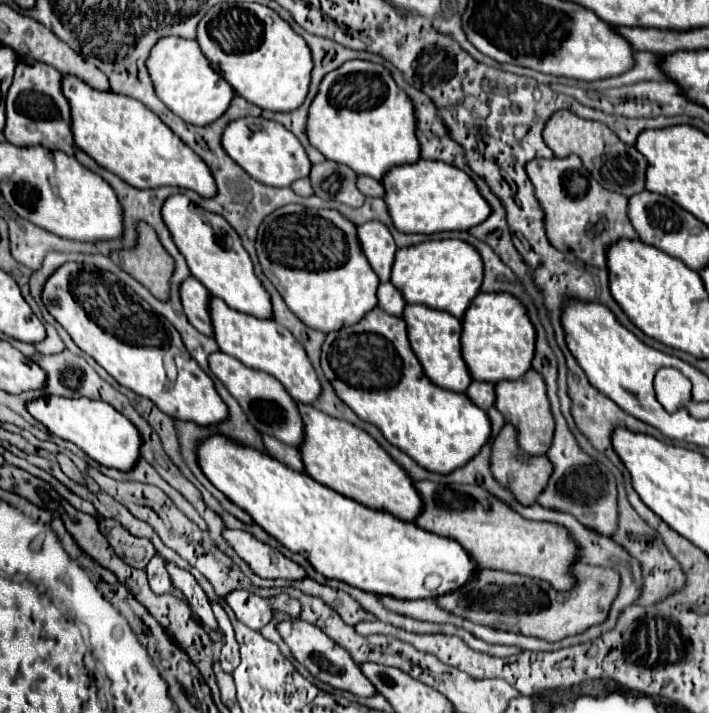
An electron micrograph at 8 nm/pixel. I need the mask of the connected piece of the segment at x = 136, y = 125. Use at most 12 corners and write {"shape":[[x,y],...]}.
{"shape":[[64,76],[78,148],[130,186],[216,194],[142,102]]}

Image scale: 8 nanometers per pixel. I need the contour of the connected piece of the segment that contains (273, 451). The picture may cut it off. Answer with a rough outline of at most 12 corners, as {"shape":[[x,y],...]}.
{"shape":[[264,438],[270,456],[296,472],[306,472],[298,448]]}

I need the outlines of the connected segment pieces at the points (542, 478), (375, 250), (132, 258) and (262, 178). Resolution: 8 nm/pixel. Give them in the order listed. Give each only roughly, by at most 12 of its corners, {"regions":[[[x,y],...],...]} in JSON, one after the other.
{"regions":[[[506,424],[494,442],[492,470],[524,506],[536,502],[554,466],[530,456]],[[382,222],[358,226],[380,282],[388,282],[396,244]],[[148,224],[138,246],[112,252],[118,268],[162,302],[170,298],[174,258]],[[244,116],[222,146],[252,178],[290,186],[310,174],[300,140],[282,124]]]}

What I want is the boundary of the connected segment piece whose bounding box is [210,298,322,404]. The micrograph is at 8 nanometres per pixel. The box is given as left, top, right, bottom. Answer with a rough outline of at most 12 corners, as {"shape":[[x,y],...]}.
{"shape":[[212,298],[222,352],[278,378],[300,404],[322,384],[288,328]]}

